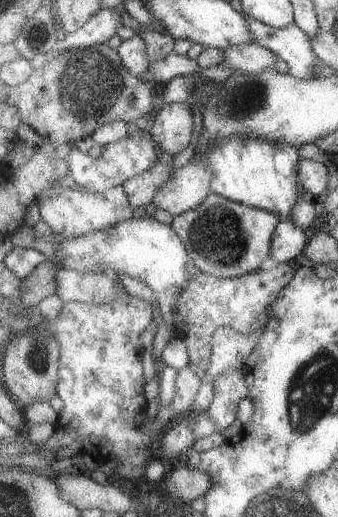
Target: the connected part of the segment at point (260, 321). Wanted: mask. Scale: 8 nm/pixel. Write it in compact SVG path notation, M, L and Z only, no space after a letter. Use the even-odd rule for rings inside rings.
M288 262L269 264L240 277L220 277L205 273L193 279L178 303L178 313L184 317L185 340L190 349L191 363L210 370L214 359L214 336L218 329L231 327L244 335L252 335L269 323L272 305L296 277L299 268Z

